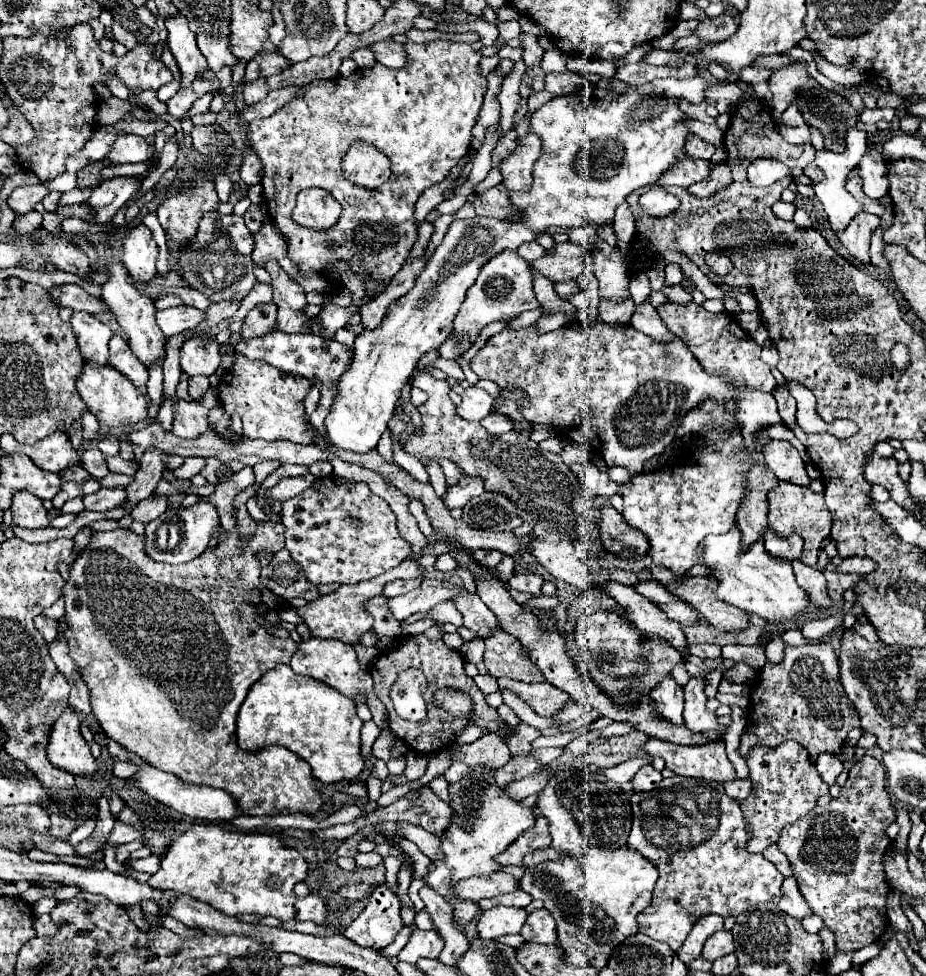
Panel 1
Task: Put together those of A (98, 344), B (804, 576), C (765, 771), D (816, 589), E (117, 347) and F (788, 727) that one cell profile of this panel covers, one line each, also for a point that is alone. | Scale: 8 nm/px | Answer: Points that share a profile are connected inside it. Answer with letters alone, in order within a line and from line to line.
A
B D
C
E
F

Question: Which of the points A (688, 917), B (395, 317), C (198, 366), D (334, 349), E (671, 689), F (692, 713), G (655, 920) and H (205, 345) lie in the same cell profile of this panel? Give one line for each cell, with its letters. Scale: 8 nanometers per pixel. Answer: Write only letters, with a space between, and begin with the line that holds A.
A G
B
C H
D
E
F

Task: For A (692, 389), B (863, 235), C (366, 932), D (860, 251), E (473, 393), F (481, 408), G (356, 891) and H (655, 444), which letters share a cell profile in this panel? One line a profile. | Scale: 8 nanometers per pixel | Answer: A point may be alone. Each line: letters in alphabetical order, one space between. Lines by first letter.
A H
B D
C
E F
G

